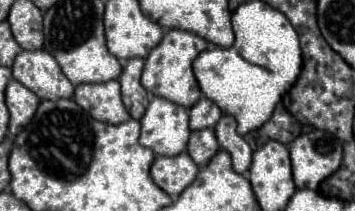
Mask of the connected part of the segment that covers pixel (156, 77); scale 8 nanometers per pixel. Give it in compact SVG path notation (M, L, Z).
M179 29L167 31L163 41L145 59L145 69L143 69L143 75L141 75L141 85L149 93L165 97L165 99L169 99L169 101L173 101L173 103L177 103L181 107L193 107L199 101L199 97L201 97L201 89L197 87L197 79L193 75L191 63L207 47L209 47L209 43L203 37L195 35L195 33L179 31Z

